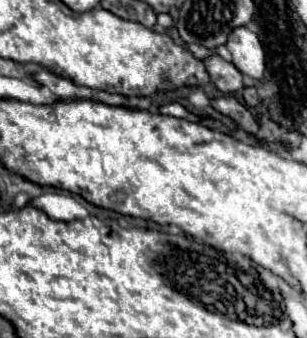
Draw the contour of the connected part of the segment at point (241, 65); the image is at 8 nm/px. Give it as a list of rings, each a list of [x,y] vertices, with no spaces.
[[[240,27],[230,33],[230,43],[226,43],[232,63],[248,77],[264,83],[266,81],[266,55],[260,39],[248,27]]]

